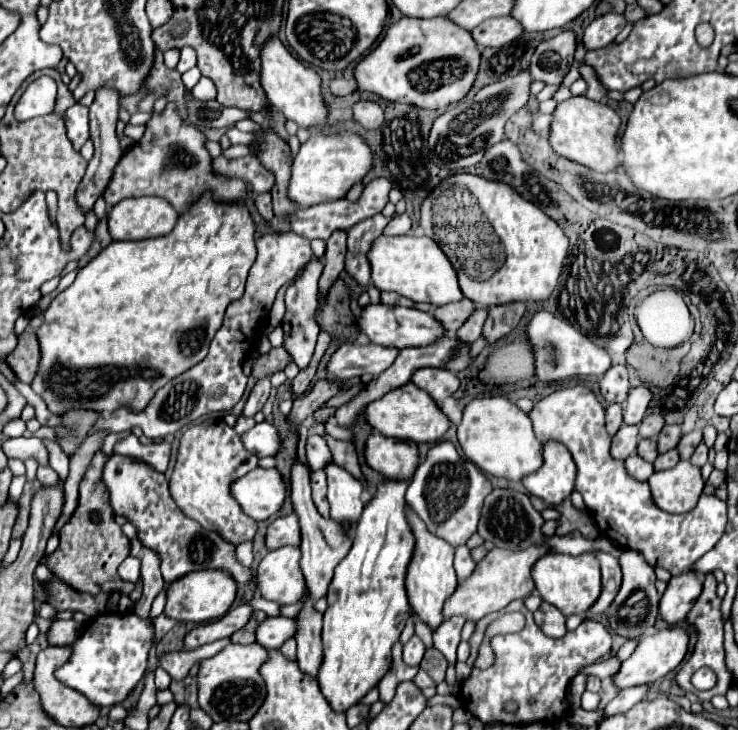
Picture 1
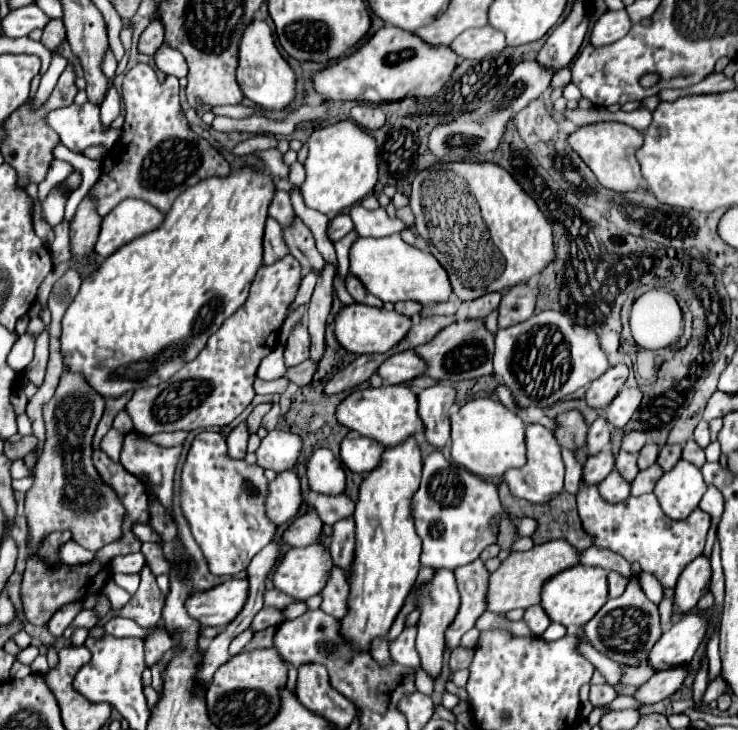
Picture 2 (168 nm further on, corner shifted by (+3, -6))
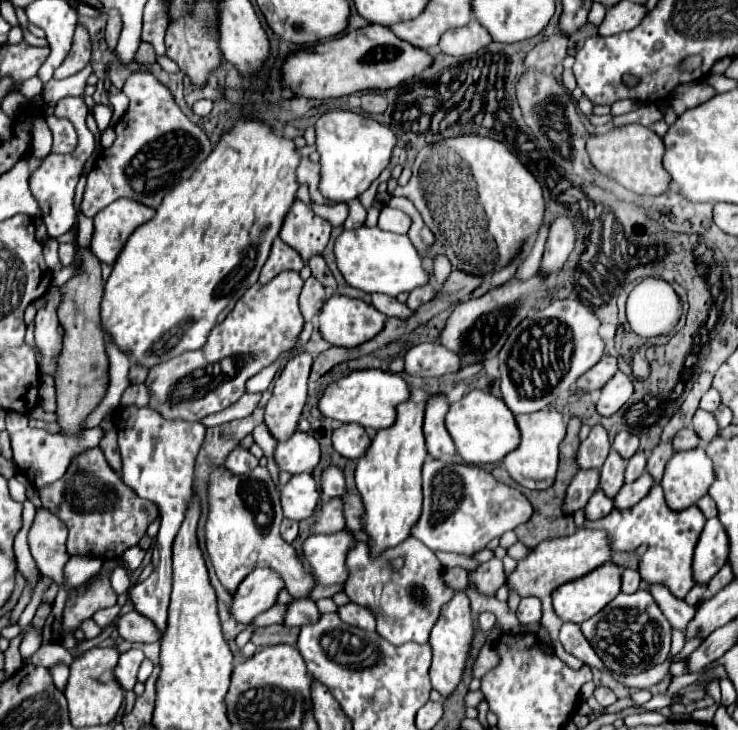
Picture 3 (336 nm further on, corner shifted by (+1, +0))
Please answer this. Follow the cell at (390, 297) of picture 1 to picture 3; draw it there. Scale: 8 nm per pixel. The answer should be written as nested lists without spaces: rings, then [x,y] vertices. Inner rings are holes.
[[[432,284],[430,286],[422,286],[422,288],[414,288],[414,292],[410,292],[410,296],[406,300],[406,306],[410,310],[416,310],[418,306],[430,302],[434,298],[434,294],[436,294],[436,288]]]

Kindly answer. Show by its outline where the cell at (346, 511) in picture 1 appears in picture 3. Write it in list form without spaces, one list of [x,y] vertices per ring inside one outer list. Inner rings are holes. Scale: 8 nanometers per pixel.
[[[408,538],[402,546],[390,550],[390,554],[406,554],[406,566],[398,570],[398,574],[390,574],[382,562],[370,562],[368,550],[364,542],[354,542],[348,552],[346,568],[348,580],[344,582],[344,592],[352,602],[366,606],[376,619],[376,631],[384,640],[394,646],[402,646],[406,642],[424,644],[428,642],[428,634],[440,614],[440,606],[454,596],[442,580],[442,564],[438,562],[432,550],[426,550],[422,542],[416,538]]]

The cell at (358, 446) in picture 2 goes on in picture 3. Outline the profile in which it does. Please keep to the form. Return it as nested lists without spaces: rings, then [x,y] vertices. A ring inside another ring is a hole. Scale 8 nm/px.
[[[342,424],[334,430],[332,442],[334,442],[334,450],[338,454],[342,454],[344,458],[360,460],[366,454],[366,450],[370,448],[372,436],[366,430],[362,430],[362,426]]]

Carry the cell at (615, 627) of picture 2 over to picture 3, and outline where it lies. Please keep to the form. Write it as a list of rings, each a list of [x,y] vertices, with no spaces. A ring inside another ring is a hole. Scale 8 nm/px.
[[[636,590],[634,594],[620,592],[598,614],[582,624],[582,632],[596,654],[616,674],[638,674],[650,666],[662,664],[670,656],[670,624],[646,590]]]

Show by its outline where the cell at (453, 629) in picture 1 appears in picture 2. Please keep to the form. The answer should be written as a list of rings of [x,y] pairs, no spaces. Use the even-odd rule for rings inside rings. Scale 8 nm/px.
[[[474,560],[472,564],[460,566],[454,570],[454,574],[456,574],[458,590],[462,596],[462,606],[458,610],[456,620],[446,630],[448,648],[456,648],[460,644],[462,634],[468,632],[476,624],[476,620],[484,614],[486,588],[488,588],[488,576],[490,576],[482,560]]]

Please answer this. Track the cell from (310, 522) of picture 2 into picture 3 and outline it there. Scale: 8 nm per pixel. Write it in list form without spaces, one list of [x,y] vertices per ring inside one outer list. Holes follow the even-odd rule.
[[[332,498],[322,502],[316,514],[316,522],[310,528],[310,534],[334,534],[346,526],[342,518],[342,500]]]

